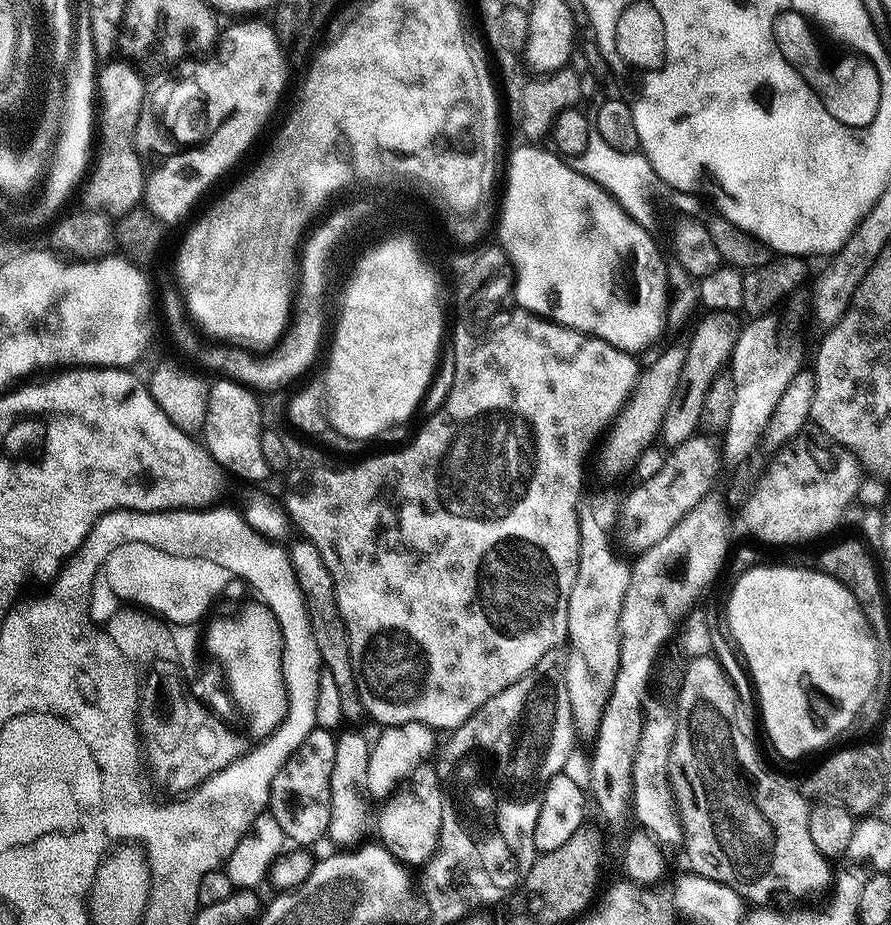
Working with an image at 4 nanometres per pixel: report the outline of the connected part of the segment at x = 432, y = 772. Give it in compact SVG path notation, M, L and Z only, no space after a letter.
M425 762L408 775L380 808L380 817L375 817L374 828L380 831L379 843L405 866L423 866L436 852L442 830L442 806L444 795L435 767Z

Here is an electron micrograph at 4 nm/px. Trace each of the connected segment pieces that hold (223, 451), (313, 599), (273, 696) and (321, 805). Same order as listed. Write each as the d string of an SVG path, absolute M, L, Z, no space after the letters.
M217 379L208 389L208 405L206 406L206 422L202 433L202 443L220 467L229 477L237 476L240 480L264 480L270 476L266 457L262 455L262 423L260 424L260 404L257 393L250 388L243 388L233 380Z
M296 538L292 548L287 549L292 569L296 575L298 586L304 595L304 606L308 609L310 626L313 628L314 646L318 646L318 654L323 667L330 670L334 683L338 686L338 694L342 694L342 710L345 721L351 722L365 715L360 695L356 689L354 666L350 662L350 646L346 622L342 622L342 614L338 610L338 602L334 594L334 578L330 578L330 570L326 570L326 562L322 562L322 554L318 554L318 546L303 538Z
M257 602L247 608L236 608L229 616L220 616L217 620L209 619L208 632L203 633L202 644L207 648L207 655L220 663L224 671L226 687L235 700L240 700L240 708L248 712L248 720L252 720L254 732L268 732L276 720L280 720L287 713L287 690L283 680L283 670L278 670L278 662L283 660L283 652L278 652L279 624L274 614L263 602Z
M316 727L306 734L302 746L294 750L270 786L267 811L282 826L285 837L296 846L312 846L327 837L330 826L330 773L334 771L336 736Z

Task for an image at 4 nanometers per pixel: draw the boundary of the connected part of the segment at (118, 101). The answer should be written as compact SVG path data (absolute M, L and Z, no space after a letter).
M105 63L98 72L98 147L82 189L83 207L87 211L119 218L131 212L144 198L144 167L134 146L134 130L138 126L146 87L143 78L130 65L112 63Z

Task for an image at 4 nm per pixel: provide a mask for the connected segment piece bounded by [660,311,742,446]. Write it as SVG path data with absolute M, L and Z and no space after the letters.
M705 311L703 315L684 348L678 390L674 390L674 398L670 398L670 407L666 410L666 418L660 427L660 436L668 446L681 444L697 435L702 418L702 402L706 402L706 390L710 390L717 376L725 371L738 342L742 320L739 320L741 317L737 313Z

